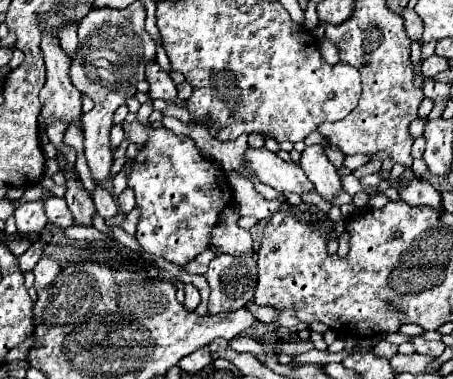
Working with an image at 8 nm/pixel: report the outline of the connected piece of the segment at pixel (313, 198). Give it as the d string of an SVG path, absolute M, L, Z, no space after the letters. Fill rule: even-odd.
M313 190L313 192L303 194L303 196L301 196L301 200L303 200L305 204L313 204L313 206L317 206L317 208L319 208L319 210L323 210L323 212L329 212L329 208L331 208L331 204L329 204L329 202L325 202L325 198L321 198L315 190Z

